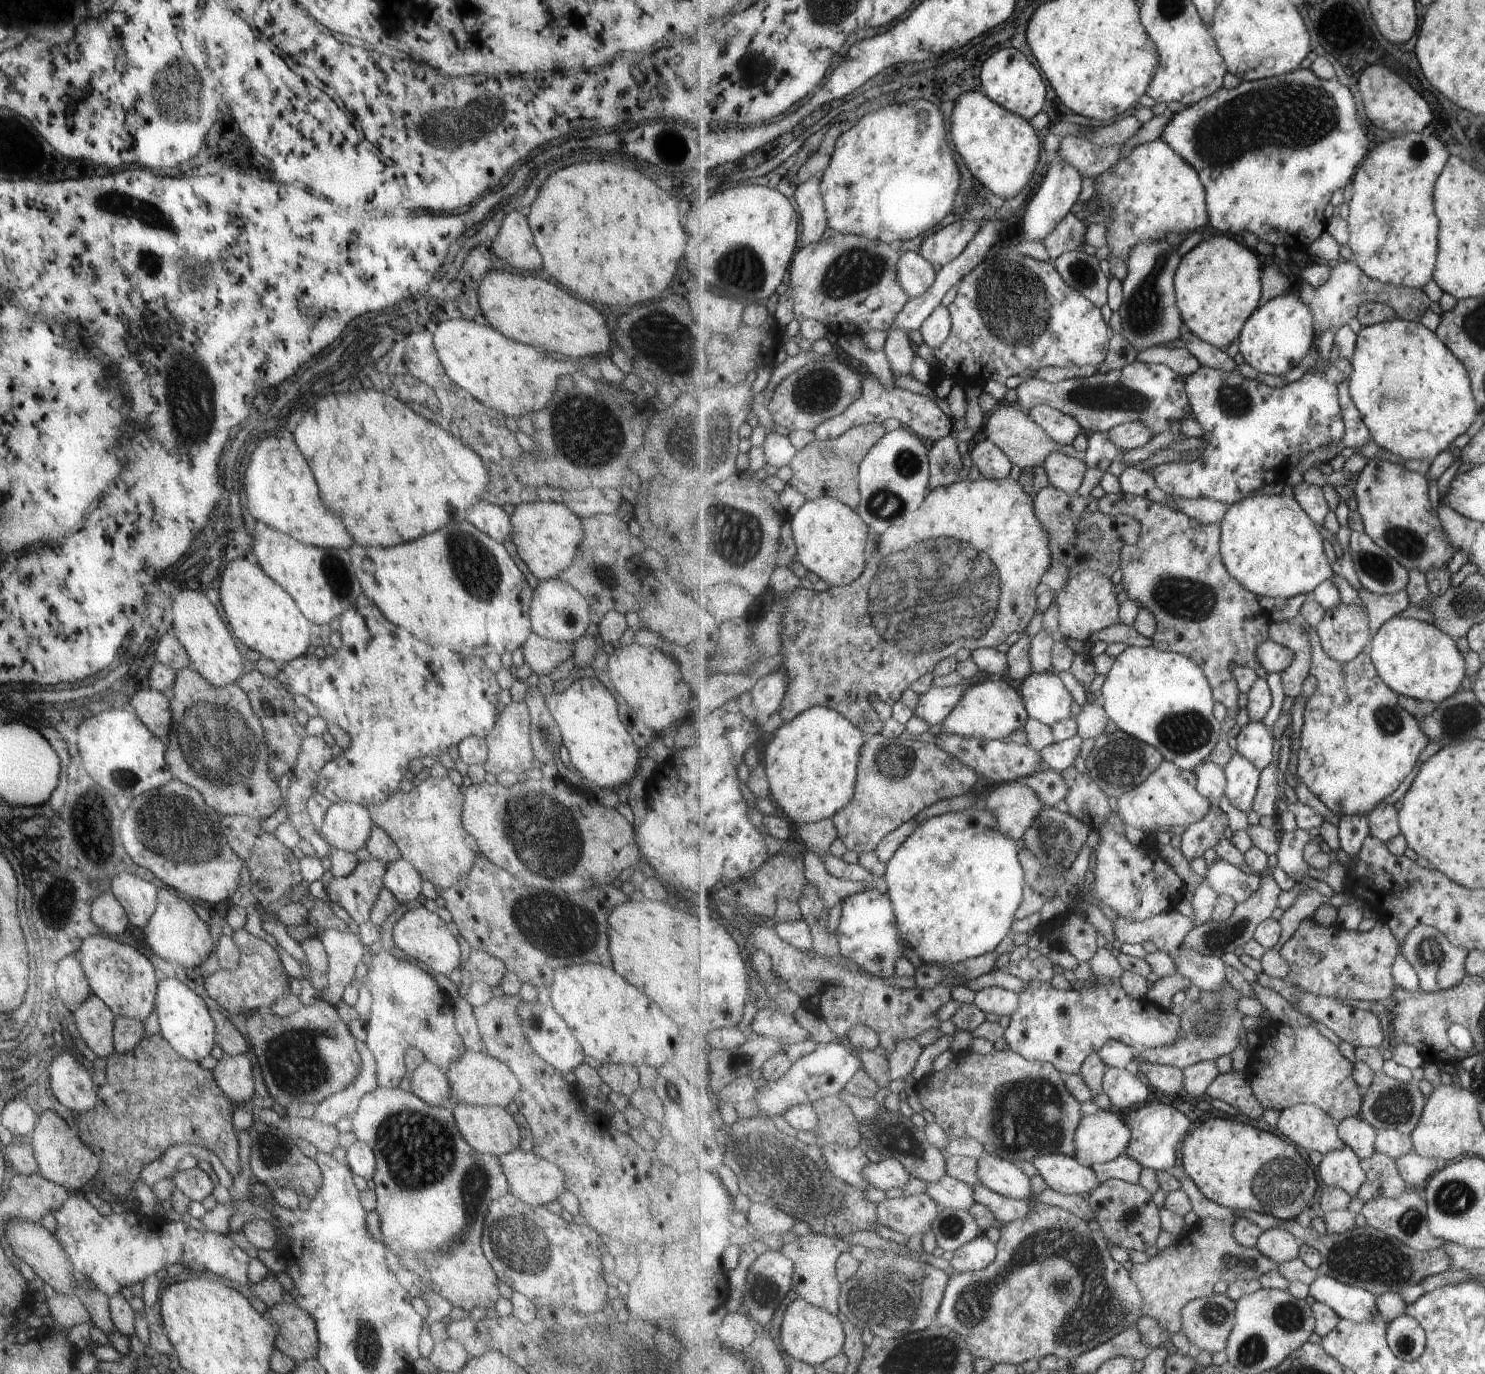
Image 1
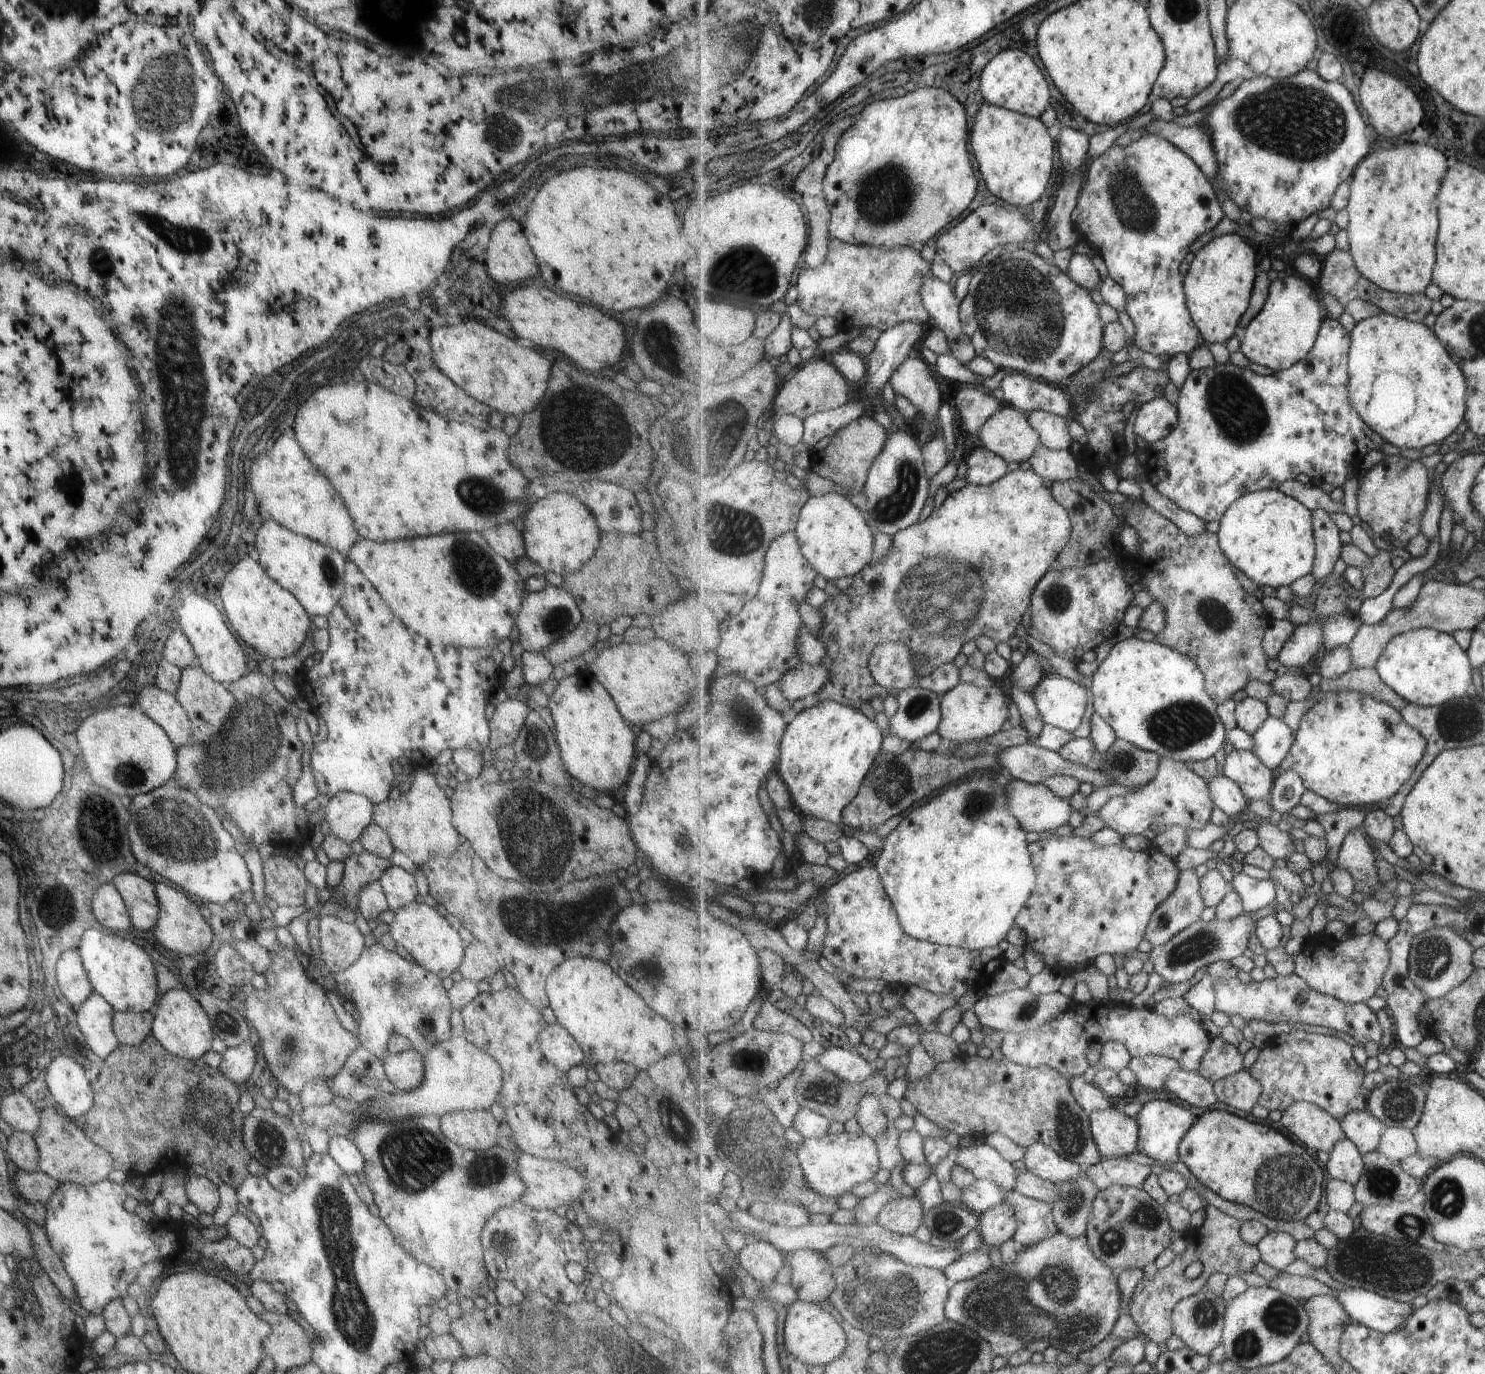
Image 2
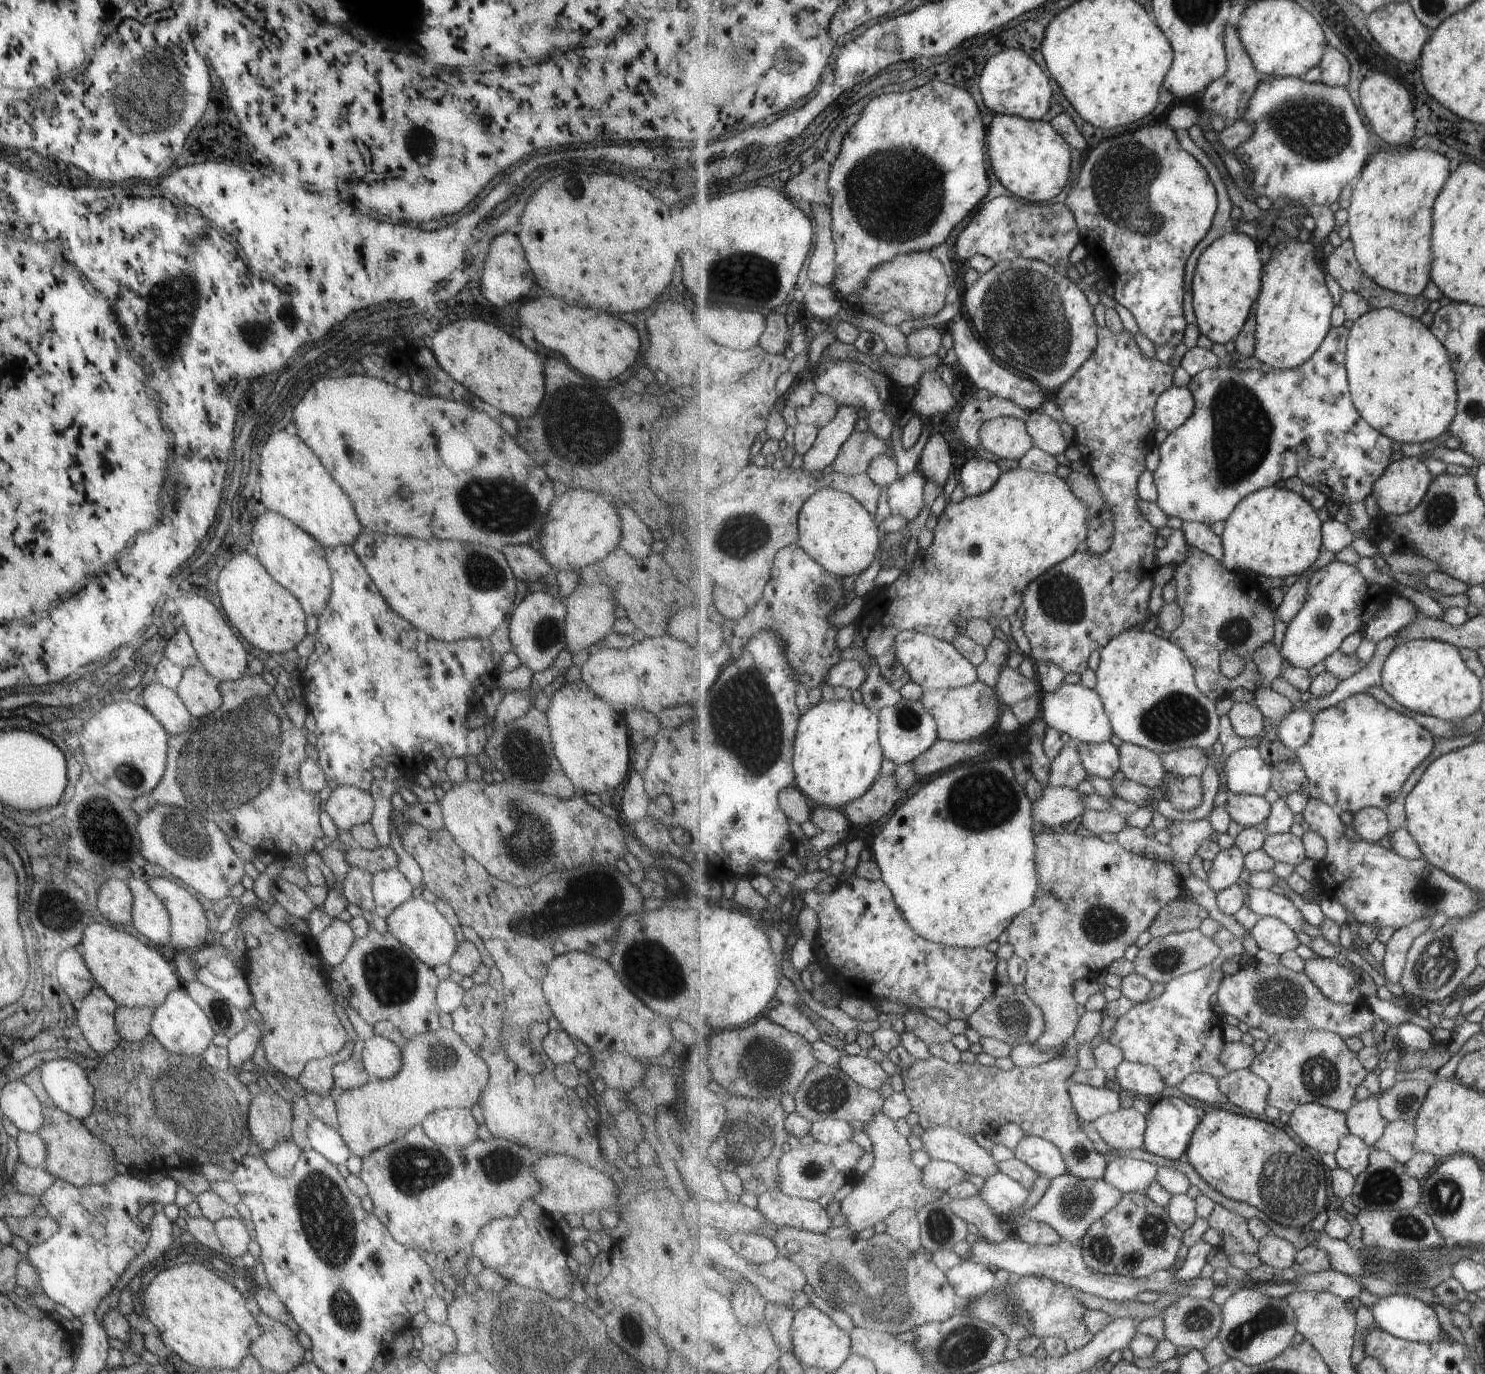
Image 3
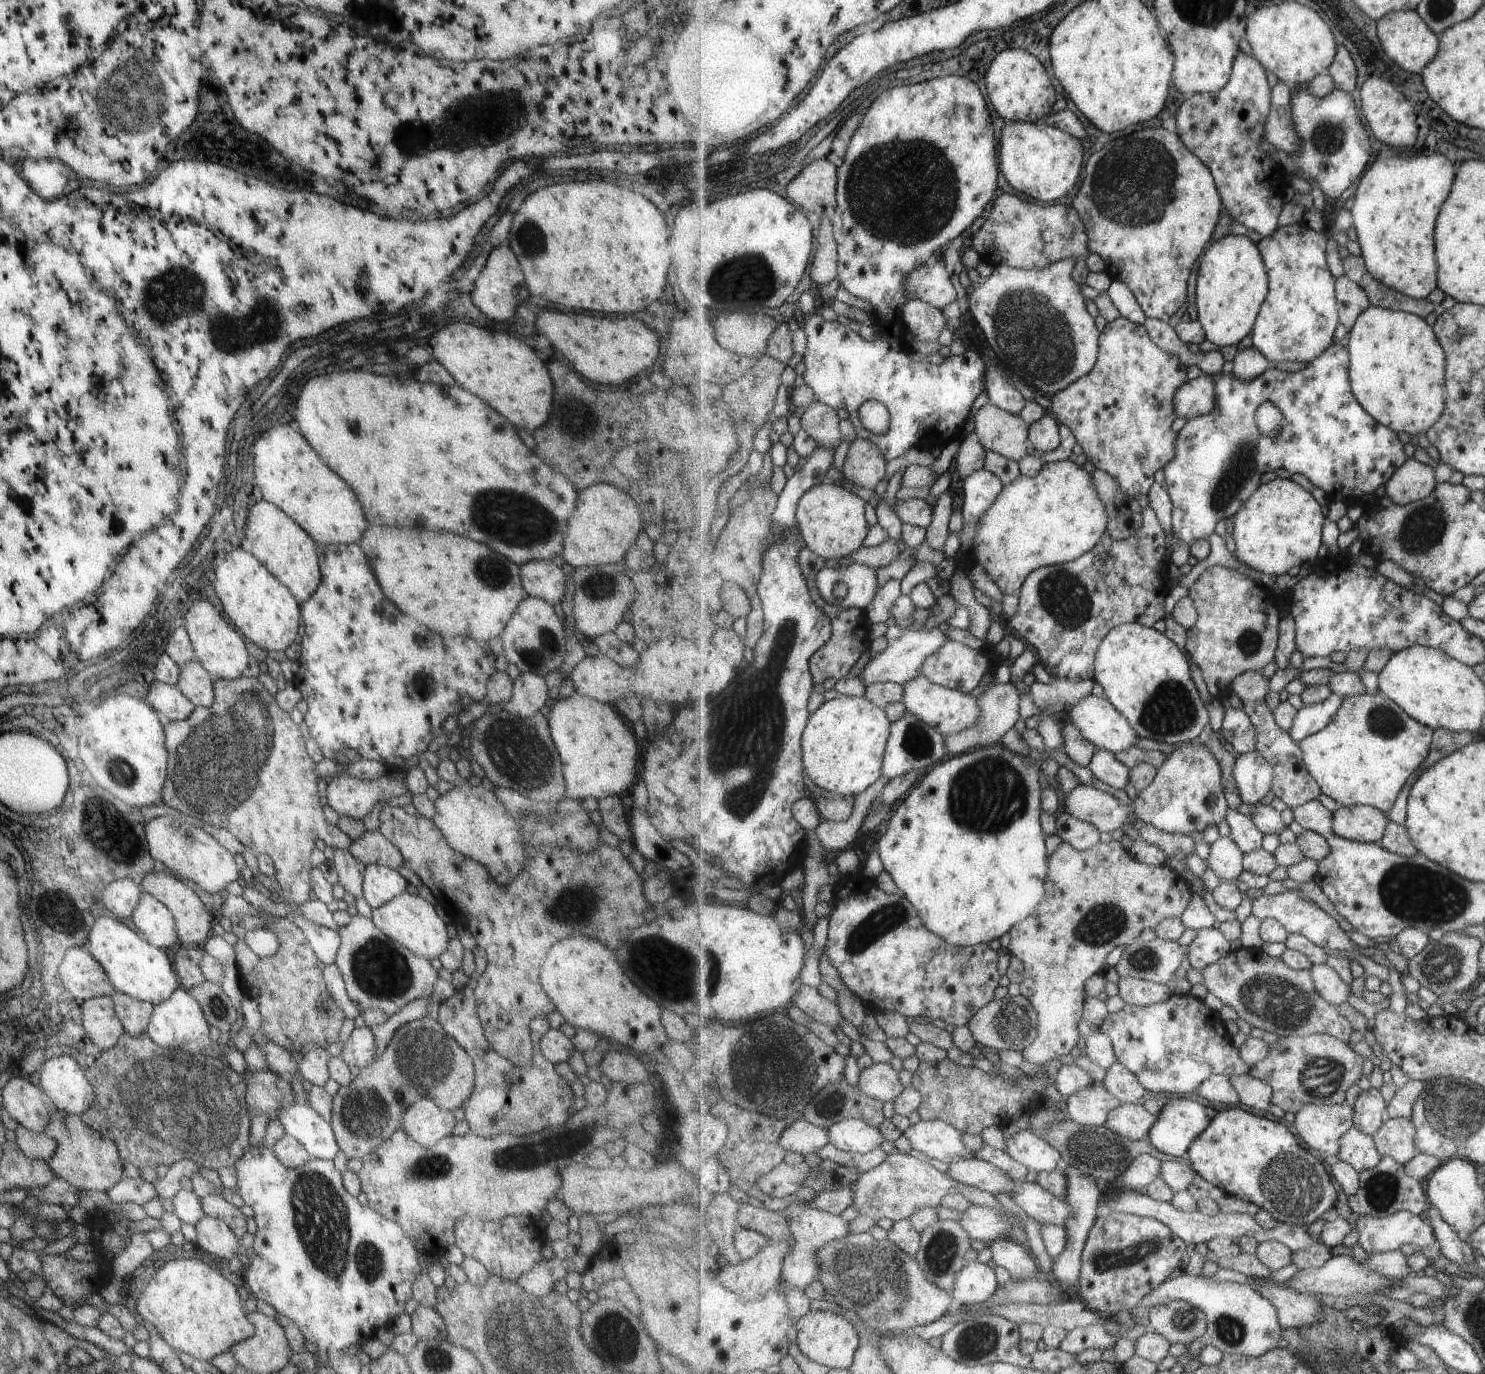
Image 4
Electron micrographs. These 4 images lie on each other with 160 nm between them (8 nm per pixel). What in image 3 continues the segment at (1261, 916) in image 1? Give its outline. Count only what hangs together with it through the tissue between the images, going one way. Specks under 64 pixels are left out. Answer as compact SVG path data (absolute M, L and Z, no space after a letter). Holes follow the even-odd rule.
M1195 929L1169 934L1164 937L1153 937L1139 950L1133 965L1135 966L1135 972L1146 976L1152 983L1160 982L1166 985L1177 977L1210 965L1219 954L1221 954L1221 946L1215 942L1215 938Z

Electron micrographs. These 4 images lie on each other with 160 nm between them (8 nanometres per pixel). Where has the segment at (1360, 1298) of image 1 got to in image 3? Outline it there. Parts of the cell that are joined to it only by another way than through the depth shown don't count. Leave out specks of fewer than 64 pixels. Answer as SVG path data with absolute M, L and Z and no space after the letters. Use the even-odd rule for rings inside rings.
M1389 1295L1364 1306L1379 1328L1393 1336L1417 1342L1433 1342L1445 1335L1437 1312L1420 1299L1407 1295Z

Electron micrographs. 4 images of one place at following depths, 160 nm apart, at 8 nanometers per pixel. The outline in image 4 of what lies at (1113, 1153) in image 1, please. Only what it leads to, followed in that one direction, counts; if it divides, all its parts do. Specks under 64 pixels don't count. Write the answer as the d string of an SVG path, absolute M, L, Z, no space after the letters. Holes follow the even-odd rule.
M1122 1104L1112 1110L1105 1127L1126 1139L1138 1141L1147 1136L1158 1118L1137 1104Z

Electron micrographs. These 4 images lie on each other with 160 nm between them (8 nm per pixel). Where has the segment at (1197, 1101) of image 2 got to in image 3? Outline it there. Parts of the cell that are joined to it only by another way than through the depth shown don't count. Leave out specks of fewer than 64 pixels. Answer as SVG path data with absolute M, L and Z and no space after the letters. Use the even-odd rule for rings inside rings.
M1209 1073L1190 1074L1178 1084L1178 1089L1185 1096L1205 1102L1208 1106L1230 1101L1230 1097L1220 1089L1219 1079Z

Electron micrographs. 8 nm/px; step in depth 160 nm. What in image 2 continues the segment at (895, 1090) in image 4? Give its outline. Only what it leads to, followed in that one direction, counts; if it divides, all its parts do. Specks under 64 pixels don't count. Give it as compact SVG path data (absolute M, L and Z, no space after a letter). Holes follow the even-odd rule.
M842 1047L831 1048L825 1054L817 1056L817 1064L823 1070L833 1072L837 1078L843 1078L851 1084L862 1084L877 1072L876 1064L863 1058L855 1050L847 1051Z

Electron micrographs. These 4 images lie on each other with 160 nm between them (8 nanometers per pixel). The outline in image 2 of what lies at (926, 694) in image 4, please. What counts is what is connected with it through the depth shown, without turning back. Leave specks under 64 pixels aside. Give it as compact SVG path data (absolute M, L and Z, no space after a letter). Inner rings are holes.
M959 683L953 690L942 695L942 721L937 730L942 742L981 743L995 737L1010 718L1009 698L1003 688L993 684L977 687L971 683Z

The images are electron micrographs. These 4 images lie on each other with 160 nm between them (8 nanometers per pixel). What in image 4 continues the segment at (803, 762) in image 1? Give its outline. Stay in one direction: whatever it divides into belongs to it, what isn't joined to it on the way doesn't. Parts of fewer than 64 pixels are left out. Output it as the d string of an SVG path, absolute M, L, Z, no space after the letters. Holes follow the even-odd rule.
M839 695L824 701L810 716L803 733L804 770L814 784L843 797L856 798L875 784L884 768L884 756L892 729L883 707L868 698Z

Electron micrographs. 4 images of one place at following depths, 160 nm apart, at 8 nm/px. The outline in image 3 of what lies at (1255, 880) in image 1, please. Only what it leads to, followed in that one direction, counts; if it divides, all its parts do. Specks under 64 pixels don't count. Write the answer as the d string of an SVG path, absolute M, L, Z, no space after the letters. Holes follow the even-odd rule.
M1248 888L1249 906L1251 911L1260 917L1273 916L1285 922L1295 932L1303 932L1303 926L1308 924L1301 910L1286 896L1279 896L1273 890Z

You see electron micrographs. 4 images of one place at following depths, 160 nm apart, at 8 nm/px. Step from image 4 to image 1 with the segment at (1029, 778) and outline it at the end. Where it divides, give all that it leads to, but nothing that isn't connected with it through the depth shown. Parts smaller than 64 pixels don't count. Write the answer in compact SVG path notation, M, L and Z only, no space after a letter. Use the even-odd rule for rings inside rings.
M977 806L962 810L961 812L945 813L931 817L922 823L921 826L917 826L915 832L903 842L885 865L883 879L886 881L888 888L887 894L892 899L894 909L896 910L901 936L918 953L921 960L928 961L929 963L950 963L951 965L961 961L968 961L969 959L993 952L1003 942L1005 936L1011 936L1011 926L1015 922L1016 912L1024 901L1026 878L1020 861L1021 854L1017 841L1003 834L998 826L993 813L989 809L979 810Z

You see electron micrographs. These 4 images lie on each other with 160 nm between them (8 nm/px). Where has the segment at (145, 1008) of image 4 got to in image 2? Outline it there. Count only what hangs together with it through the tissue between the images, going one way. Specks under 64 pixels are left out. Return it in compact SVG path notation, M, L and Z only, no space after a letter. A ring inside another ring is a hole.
M114 1011L111 1025L117 1043L126 1046L139 1045L150 1034L152 1016L148 1011Z

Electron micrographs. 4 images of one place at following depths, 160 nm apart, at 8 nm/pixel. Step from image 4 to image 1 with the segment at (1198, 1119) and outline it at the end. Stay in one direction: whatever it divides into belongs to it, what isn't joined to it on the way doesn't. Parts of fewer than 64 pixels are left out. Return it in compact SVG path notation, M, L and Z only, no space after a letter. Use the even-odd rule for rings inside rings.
M1149 1104L1125 1116L1124 1121L1132 1130L1132 1141L1126 1154L1134 1158L1144 1169L1168 1171L1177 1164L1177 1144L1191 1131L1191 1120L1177 1108L1165 1104Z

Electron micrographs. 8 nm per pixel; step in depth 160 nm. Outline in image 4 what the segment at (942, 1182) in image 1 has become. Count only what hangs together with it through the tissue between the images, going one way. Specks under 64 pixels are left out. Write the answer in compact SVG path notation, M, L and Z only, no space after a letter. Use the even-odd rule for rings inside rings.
M1018 1182L1011 1199L1041 1225L1065 1226L1071 1216L1070 1207L1062 1197L1052 1195L1036 1182Z

